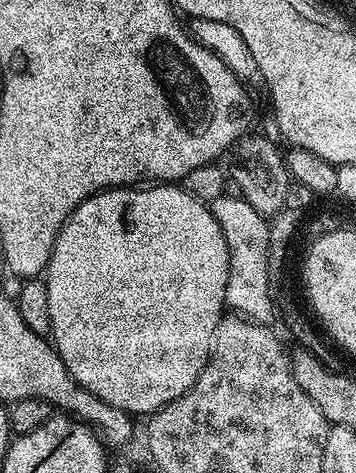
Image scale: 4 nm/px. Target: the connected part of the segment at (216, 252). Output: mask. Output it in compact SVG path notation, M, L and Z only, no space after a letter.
M149 183L144 187L102 189L94 197L88 197L69 218L55 239L49 264L45 266L43 280L47 287L47 307L51 311L51 344L63 359L67 371L91 395L119 407L125 413L152 415L165 405L179 399L199 379L203 367L213 354L215 331L226 312L225 292L229 274L229 248L227 239L215 219L212 208L206 202L195 199L177 183Z

